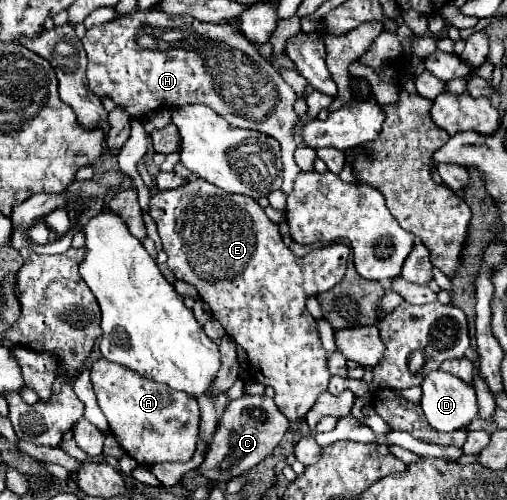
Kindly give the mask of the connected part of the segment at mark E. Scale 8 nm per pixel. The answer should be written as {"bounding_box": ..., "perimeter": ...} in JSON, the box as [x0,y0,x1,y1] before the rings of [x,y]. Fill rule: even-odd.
{"bounding_box":[150,179,350,421],"perimeter":[[[202,179],[188,181],[184,187],[172,191],[158,191],[150,199],[150,215],[158,225],[170,271],[176,279],[198,289],[202,301],[212,309],[212,317],[224,327],[226,335],[246,351],[254,379],[274,387],[274,403],[278,409],[290,421],[302,419],[312,409],[318,395],[326,391],[330,379],[326,351],[320,343],[316,321],[306,309],[306,299],[330,291],[342,281],[350,249],[344,243],[332,243],[300,259],[284,245],[278,225],[266,217],[264,209],[254,199],[218,191],[218,187]]]}

